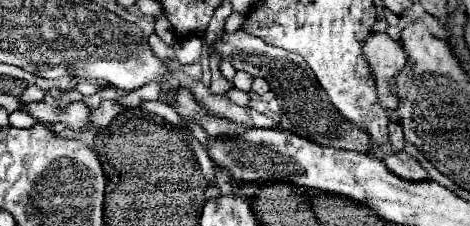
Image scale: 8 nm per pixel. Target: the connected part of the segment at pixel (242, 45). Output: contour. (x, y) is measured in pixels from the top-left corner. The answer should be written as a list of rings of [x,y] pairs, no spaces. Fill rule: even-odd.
[[[240,30],[240,34],[224,34],[222,40],[216,44],[216,50],[222,54],[224,60],[232,62],[236,70],[246,70],[252,76],[268,78],[270,76],[270,90],[278,98],[280,104],[280,126],[288,132],[294,132],[306,140],[312,140],[320,146],[356,150],[356,152],[370,152],[370,138],[366,132],[348,124],[338,112],[328,104],[328,96],[318,84],[314,72],[308,64],[292,52],[284,48],[276,48],[266,44],[264,40],[250,36],[248,32]]]

